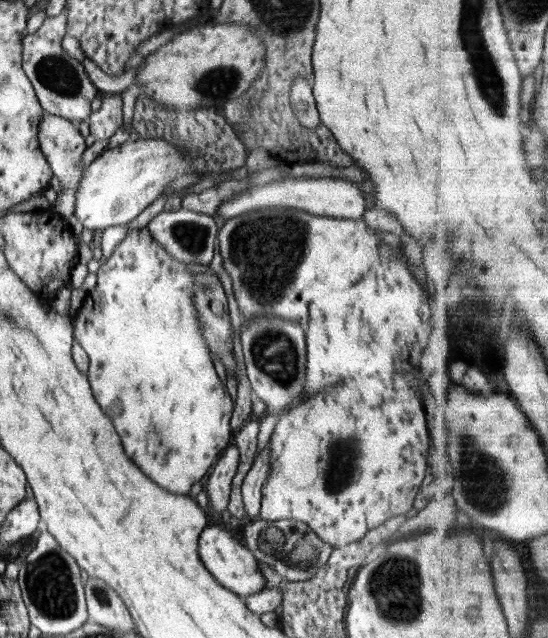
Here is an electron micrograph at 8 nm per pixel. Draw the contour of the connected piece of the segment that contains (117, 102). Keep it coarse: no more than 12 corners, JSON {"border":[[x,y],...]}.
{"border":[[100,92],[91,135],[109,139],[123,127],[121,94]]}

